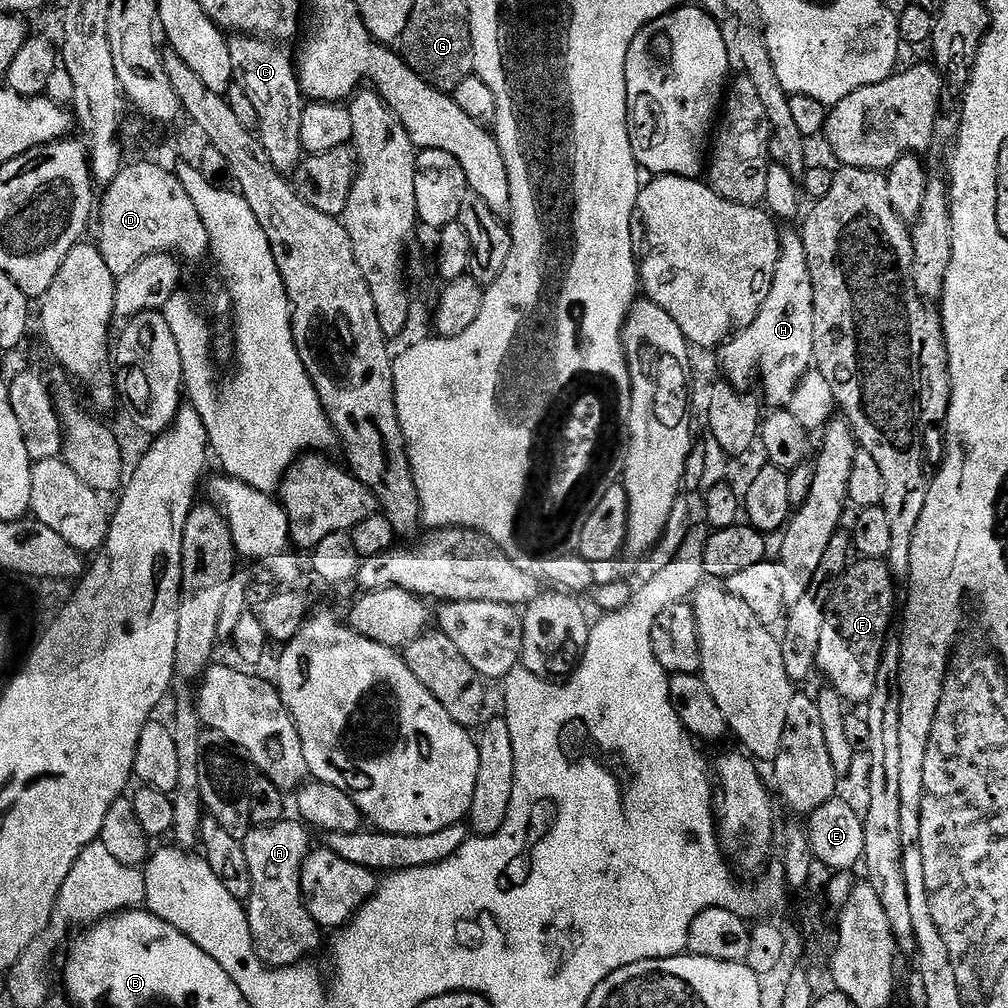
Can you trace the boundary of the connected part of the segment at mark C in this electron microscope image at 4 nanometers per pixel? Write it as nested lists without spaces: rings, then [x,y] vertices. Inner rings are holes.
[[[236,34],[229,39],[232,78],[242,86],[258,114],[258,135],[270,162],[280,172],[295,173],[305,155],[302,146],[302,114],[306,97],[300,88],[297,65],[283,52],[279,43],[260,34]]]

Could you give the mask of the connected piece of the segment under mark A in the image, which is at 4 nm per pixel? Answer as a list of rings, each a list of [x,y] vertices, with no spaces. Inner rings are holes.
[[[283,818],[264,827],[253,826],[242,841],[252,883],[252,893],[246,901],[248,925],[256,952],[269,968],[291,968],[307,961],[308,955],[320,948],[322,929],[304,905],[300,889],[300,871],[310,851],[307,831],[299,819]]]

